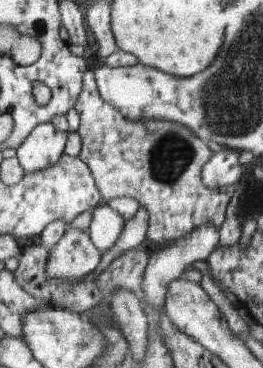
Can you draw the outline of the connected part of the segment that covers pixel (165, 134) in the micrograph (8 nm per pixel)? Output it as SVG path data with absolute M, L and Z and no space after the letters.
M89 70L85 74L85 90L77 100L75 109L80 116L77 132L82 141L78 157L92 169L97 188L105 203L119 197L132 197L138 200L140 208L149 215L146 238L150 242L162 244L170 240L178 241L199 227L214 225L219 229L222 226L224 216L227 216L225 196L228 195L232 201L232 197L235 196L234 189L228 187L214 190L204 184L204 179L201 177L202 167L209 162L213 152L207 142L198 137L192 128L178 121L126 117L115 106L100 97L94 70Z

